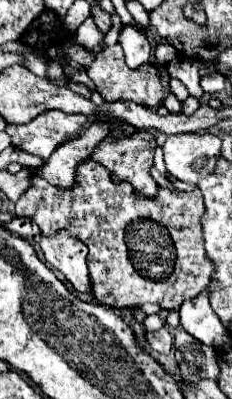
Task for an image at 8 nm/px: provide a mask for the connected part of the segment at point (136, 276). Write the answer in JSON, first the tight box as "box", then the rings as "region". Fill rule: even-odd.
{"box":[16,157,212,311],"region":[[[90,157],[78,165],[74,185],[70,189],[50,185],[46,179],[34,173],[30,189],[24,191],[22,197],[16,201],[16,215],[34,219],[44,235],[52,235],[56,233],[56,229],[68,227],[74,237],[88,245],[87,264],[92,293],[100,301],[100,305],[106,303],[108,307],[114,309],[156,303],[166,311],[178,311],[186,299],[198,297],[208,287],[212,263],[208,263],[204,248],[200,225],[202,213],[204,213],[202,191],[198,187],[194,187],[192,191],[158,187],[158,193],[154,197],[148,197],[136,191],[126,181],[122,183],[112,181],[112,173],[106,167],[92,161]]]}

